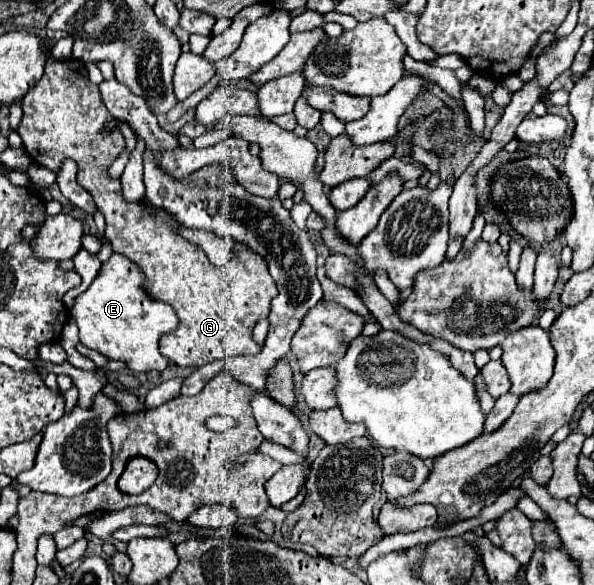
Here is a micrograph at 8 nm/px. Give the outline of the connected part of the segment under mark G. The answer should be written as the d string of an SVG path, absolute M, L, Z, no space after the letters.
M44 39L44 49L46 49L46 67L42 79L26 93L22 99L22 123L16 129L24 141L24 149L28 151L30 159L52 173L60 171L60 163L64 159L72 159L78 165L78 183L84 187L96 201L98 211L106 219L106 235L112 241L114 253L126 255L130 261L134 261L146 275L146 289L150 291L152 297L170 303L178 315L178 327L176 331L163 336L159 342L159 350L164 357L168 357L172 363L180 367L200 367L216 359L230 359L236 355L256 355L260 351L260 345L256 345L250 337L254 325L260 319L266 319L270 313L270 301L278 295L278 287L268 271L268 265L264 263L262 255L256 255L256 251L248 251L244 243L236 243L236 251L230 259L228 265L216 267L208 263L208 257L204 251L188 239L180 237L180 223L168 215L168 211L160 211L160 207L152 207L146 199L140 201L126 201L122 195L120 179L112 179L108 175L108 169L112 161L126 149L124 135L120 127L114 127L112 131L106 129L110 121L114 121L112 115L108 115L108 109L104 107L100 99L100 91L96 83L90 83L88 71L84 63L72 59L72 61L56 61L52 59L50 51L54 47L54 39Z

